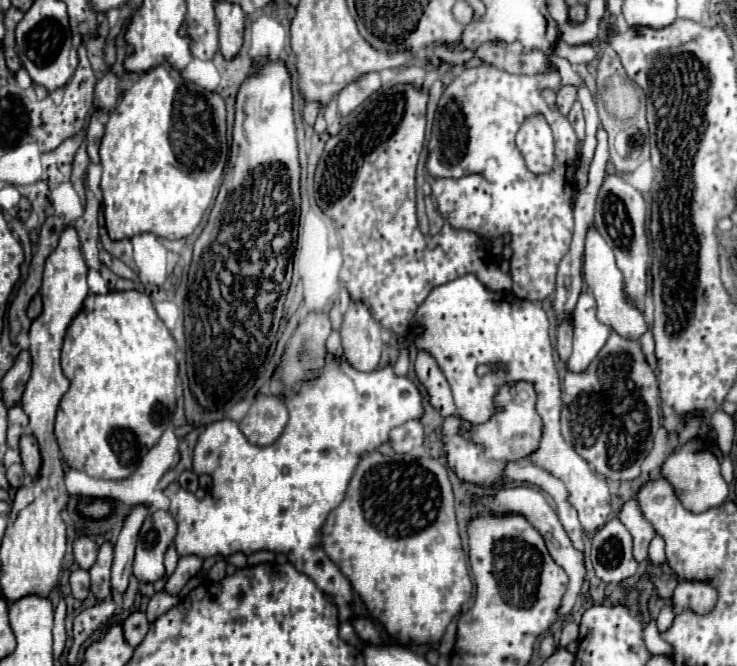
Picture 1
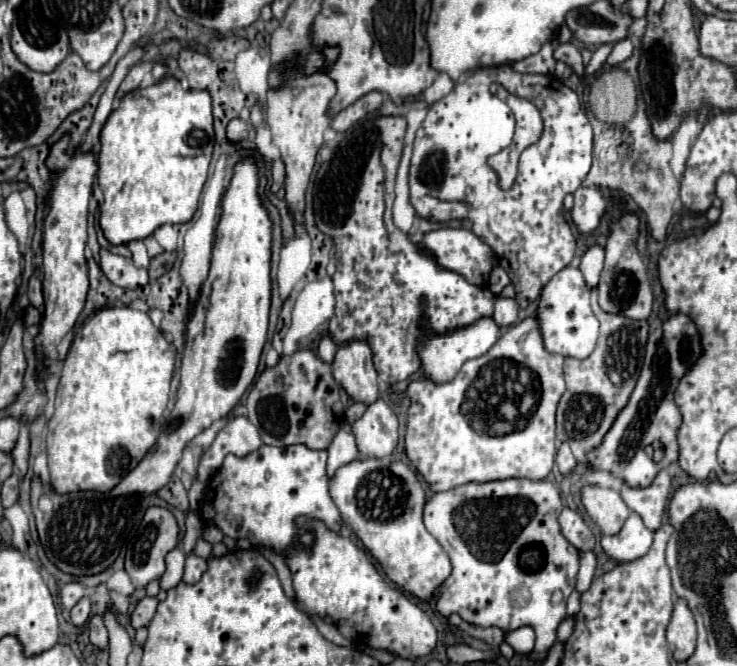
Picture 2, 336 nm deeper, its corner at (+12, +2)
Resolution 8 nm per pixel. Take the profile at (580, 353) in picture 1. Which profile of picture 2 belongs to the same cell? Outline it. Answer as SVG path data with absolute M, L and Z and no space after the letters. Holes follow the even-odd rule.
M566 267L556 273L544 285L538 311L540 331L544 335L544 347L548 347L548 351L576 359L586 359L594 351L598 339L598 319L590 309L590 289L582 279L580 269Z

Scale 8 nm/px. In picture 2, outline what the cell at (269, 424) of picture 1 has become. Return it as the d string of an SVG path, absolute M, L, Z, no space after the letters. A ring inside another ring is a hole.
M234 417L228 421L226 427L222 427L214 439L214 443L204 451L200 467L198 467L198 479L202 483L208 483L210 477L220 469L224 457L228 453L234 453L236 457L244 457L250 451L256 451L262 445L260 433L256 427L248 421L248 417Z

